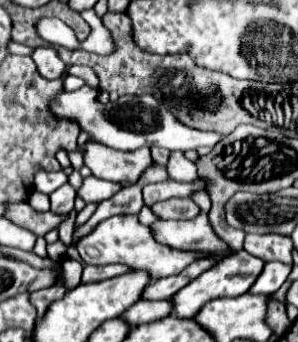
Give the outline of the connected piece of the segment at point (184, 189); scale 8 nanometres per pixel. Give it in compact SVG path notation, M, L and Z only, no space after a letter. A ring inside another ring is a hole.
M173 179L161 181L161 183L151 183L143 187L143 199L145 205L153 205L157 201L165 201L169 197L189 197L191 185L189 183L177 183Z

